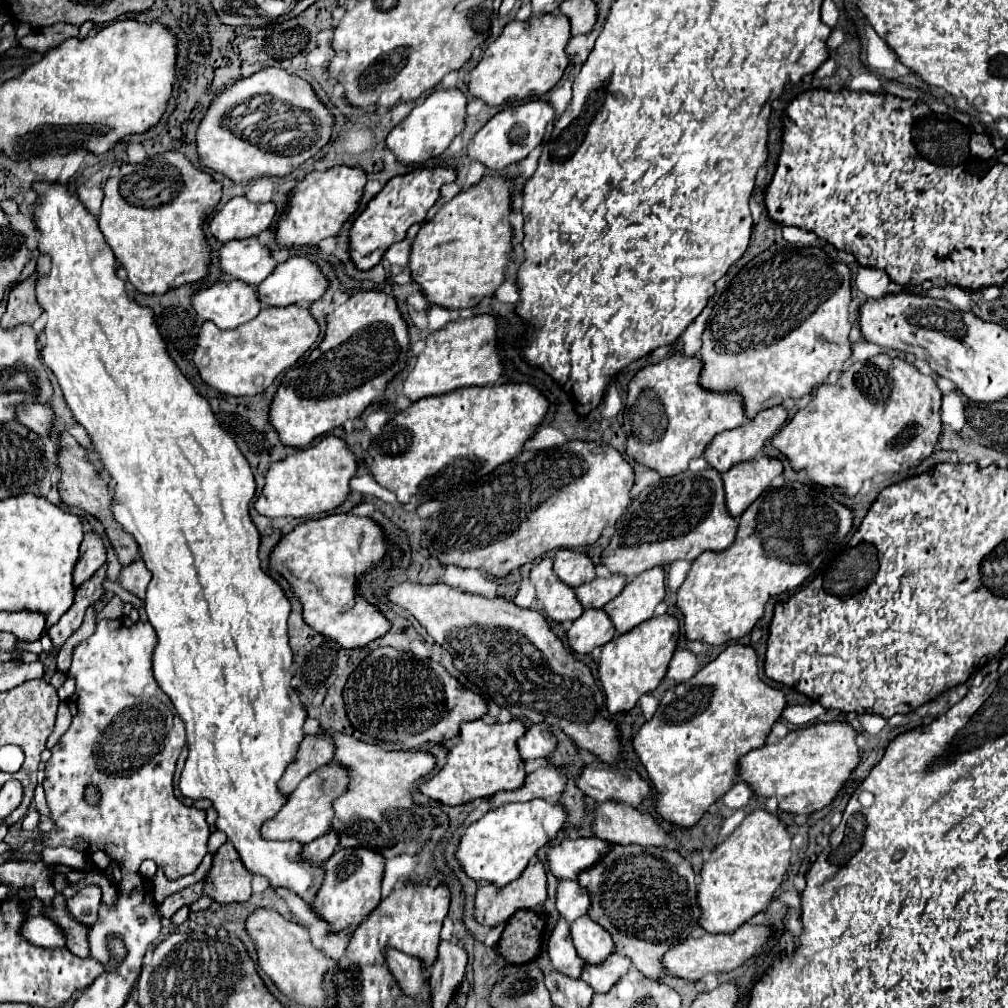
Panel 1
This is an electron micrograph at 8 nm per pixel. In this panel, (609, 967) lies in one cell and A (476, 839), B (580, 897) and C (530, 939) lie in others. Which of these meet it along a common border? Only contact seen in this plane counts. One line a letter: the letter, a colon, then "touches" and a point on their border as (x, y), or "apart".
A: apart
B: apart
C: apart

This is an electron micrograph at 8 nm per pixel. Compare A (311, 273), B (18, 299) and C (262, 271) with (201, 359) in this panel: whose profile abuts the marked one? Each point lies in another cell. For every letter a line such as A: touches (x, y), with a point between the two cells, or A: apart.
A: touches (284, 306)
B: apart
C: apart

